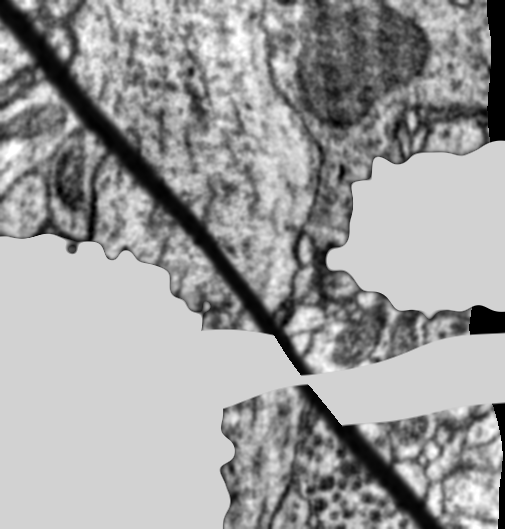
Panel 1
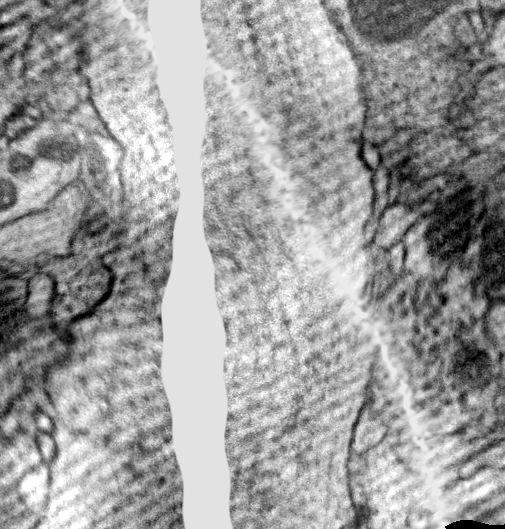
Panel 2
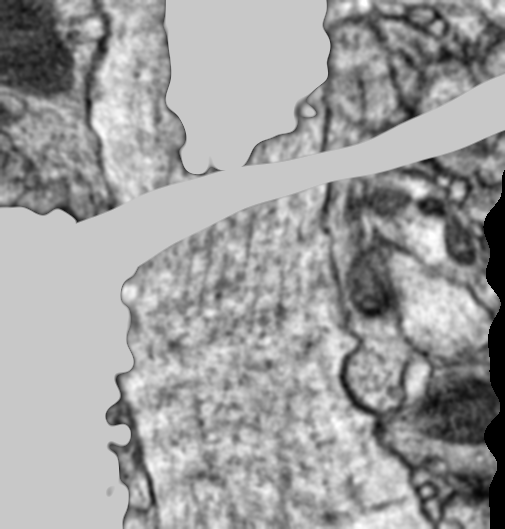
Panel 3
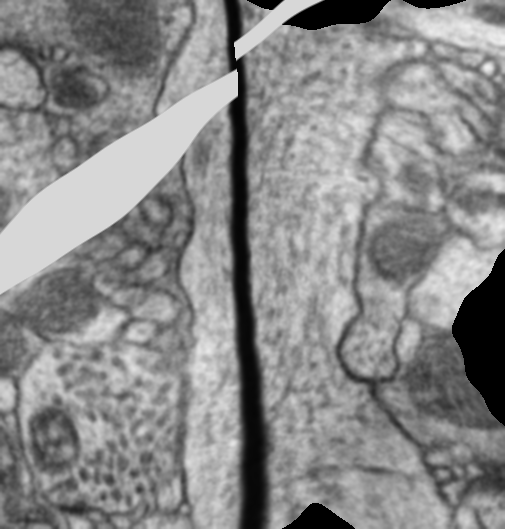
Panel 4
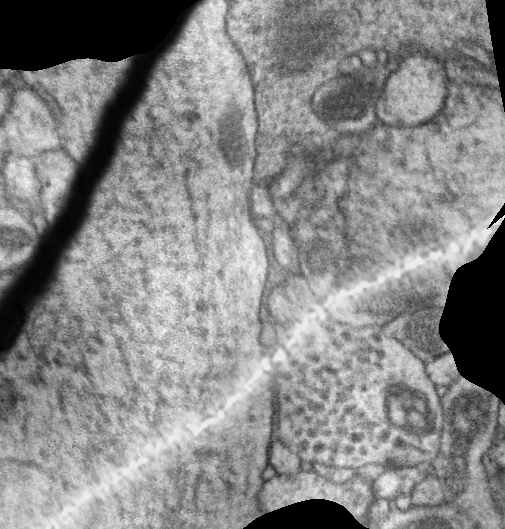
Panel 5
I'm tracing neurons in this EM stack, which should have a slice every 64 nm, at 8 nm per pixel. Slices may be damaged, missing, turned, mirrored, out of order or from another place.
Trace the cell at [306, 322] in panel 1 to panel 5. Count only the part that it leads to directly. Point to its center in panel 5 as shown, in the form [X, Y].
[282, 308]

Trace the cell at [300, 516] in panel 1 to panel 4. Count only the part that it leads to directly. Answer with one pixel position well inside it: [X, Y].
[169, 498]

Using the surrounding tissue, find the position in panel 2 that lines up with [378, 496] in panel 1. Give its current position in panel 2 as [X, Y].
[437, 383]

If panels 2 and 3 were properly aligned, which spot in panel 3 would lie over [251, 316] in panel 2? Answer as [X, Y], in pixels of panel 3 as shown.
[260, 382]

